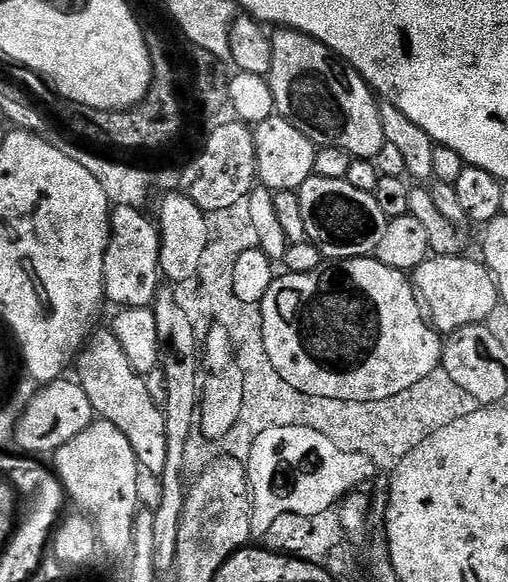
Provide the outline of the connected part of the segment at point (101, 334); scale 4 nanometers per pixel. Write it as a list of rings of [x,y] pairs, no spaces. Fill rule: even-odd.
[[[96,329],[89,337],[83,349],[76,355],[76,379],[84,388],[95,413],[104,421],[121,429],[125,438],[133,447],[139,467],[146,473],[159,478],[165,470],[167,461],[167,436],[164,411],[153,400],[146,384],[147,380],[135,371],[121,342],[112,329]]]

